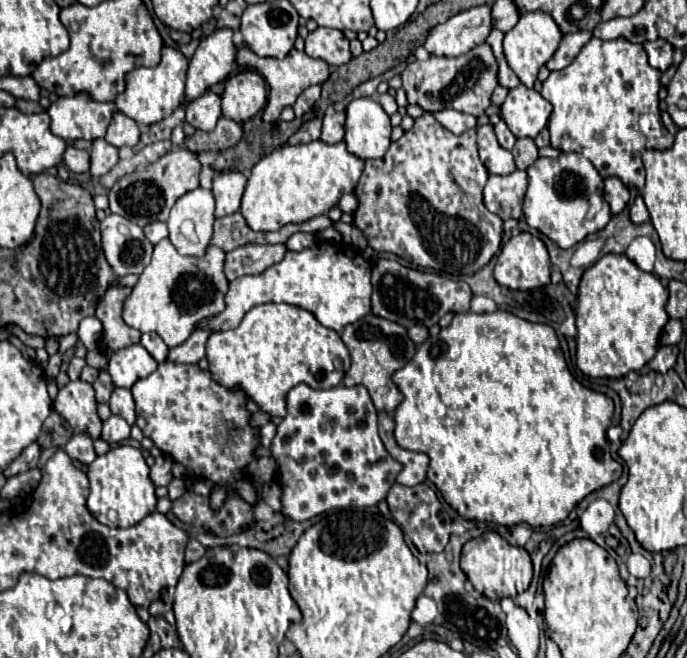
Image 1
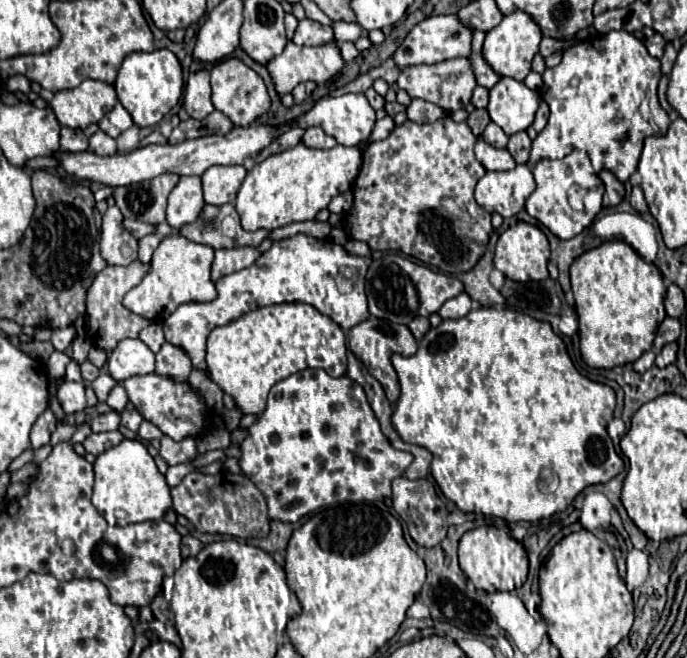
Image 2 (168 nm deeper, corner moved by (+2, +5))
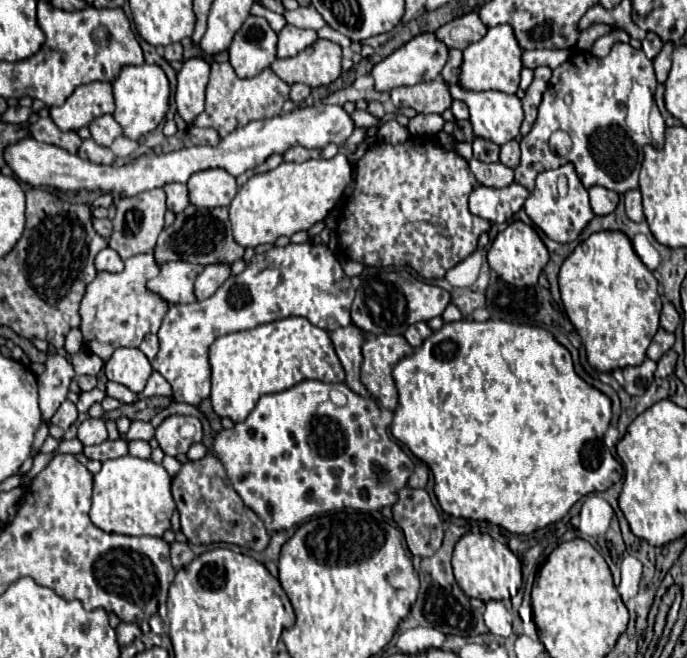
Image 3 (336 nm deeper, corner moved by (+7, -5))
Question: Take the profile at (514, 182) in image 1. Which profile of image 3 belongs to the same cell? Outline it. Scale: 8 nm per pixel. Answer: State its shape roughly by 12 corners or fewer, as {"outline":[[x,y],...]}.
{"outline":[[520,183],[502,189],[478,185],[470,211],[506,223],[528,197]]}

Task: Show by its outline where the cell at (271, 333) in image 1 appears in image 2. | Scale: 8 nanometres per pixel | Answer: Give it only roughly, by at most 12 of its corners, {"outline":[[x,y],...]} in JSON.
{"outline":[[303,303],[215,327],[211,379],[241,413],[311,369],[347,371],[343,329]]}

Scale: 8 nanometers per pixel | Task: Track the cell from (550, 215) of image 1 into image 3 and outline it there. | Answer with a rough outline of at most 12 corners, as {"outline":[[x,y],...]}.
{"outline":[[571,163],[538,173],[524,211],[556,243],[594,217]]}

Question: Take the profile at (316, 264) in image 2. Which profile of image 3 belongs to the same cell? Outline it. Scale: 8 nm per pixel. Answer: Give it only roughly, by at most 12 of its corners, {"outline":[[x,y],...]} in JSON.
{"outline":[[320,243],[272,247],[172,305],[152,367],[210,397],[210,343],[290,315],[352,325],[358,277]]}

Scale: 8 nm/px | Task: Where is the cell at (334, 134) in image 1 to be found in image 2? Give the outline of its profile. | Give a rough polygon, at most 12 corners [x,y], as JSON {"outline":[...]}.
{"outline":[[309,127],[301,139],[311,149],[331,149],[337,145],[333,137]]}

